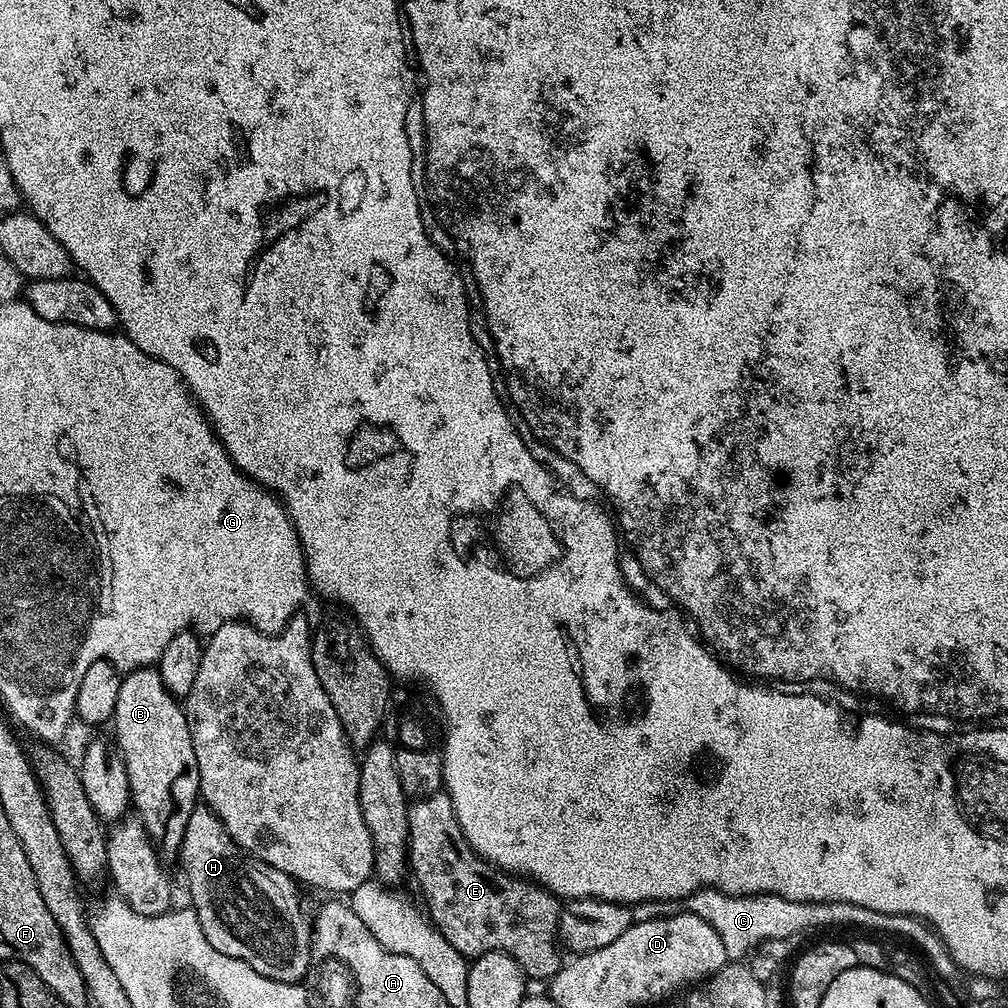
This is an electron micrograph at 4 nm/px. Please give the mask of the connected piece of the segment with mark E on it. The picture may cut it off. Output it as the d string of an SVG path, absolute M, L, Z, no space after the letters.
M447 791L421 796L409 803L408 863L414 876L416 872L416 884L424 895L423 907L431 923L440 931L442 938L446 938L446 942L458 950L458 954L475 958L491 952L504 952L518 962L529 981L548 982L558 974L562 963L562 948L558 943L558 933L562 928L561 901L531 879L509 874L480 857L470 842L466 842Z

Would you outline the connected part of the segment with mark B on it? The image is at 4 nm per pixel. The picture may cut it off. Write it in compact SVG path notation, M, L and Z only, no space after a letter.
M136 668L125 675L118 690L118 706L114 706L114 714L110 721L116 727L115 747L126 766L126 774L130 782L132 795L131 807L135 815L140 817L144 829L152 838L161 853L179 853L182 846L182 834L186 834L186 822L190 822L190 814L197 808L200 794L200 775L198 774L198 758L194 758L194 742L188 725L188 713L181 701L166 690L159 671L152 668Z

